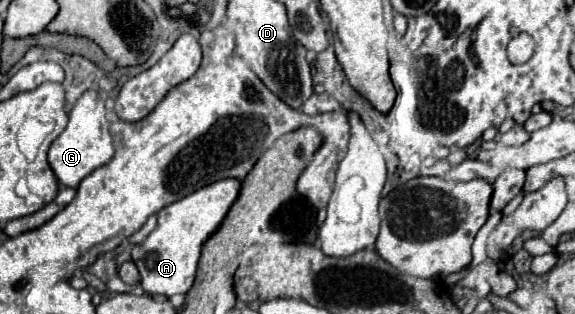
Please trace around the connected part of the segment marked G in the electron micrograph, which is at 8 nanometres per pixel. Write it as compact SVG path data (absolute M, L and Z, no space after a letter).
M86 90L78 98L78 102L74 104L74 108L70 112L68 126L52 142L52 146L48 150L50 168L52 168L54 176L58 178L58 182L62 182L64 186L76 188L90 172L104 166L112 156L114 156L114 146L112 146L112 136L110 136L110 130L108 130L104 102L98 96L98 92Z

